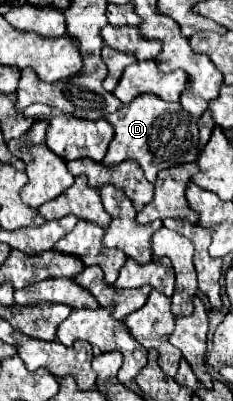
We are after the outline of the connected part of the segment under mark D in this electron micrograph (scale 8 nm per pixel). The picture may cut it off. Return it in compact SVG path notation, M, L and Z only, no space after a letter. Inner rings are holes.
M140 94L134 102L120 106L114 114L108 116L108 122L114 126L114 138L108 146L104 166L112 168L124 160L136 160L148 182L156 180L156 174L164 168L196 162L198 158L198 126L190 112L182 108L178 102L162 102L154 98L154 94Z

